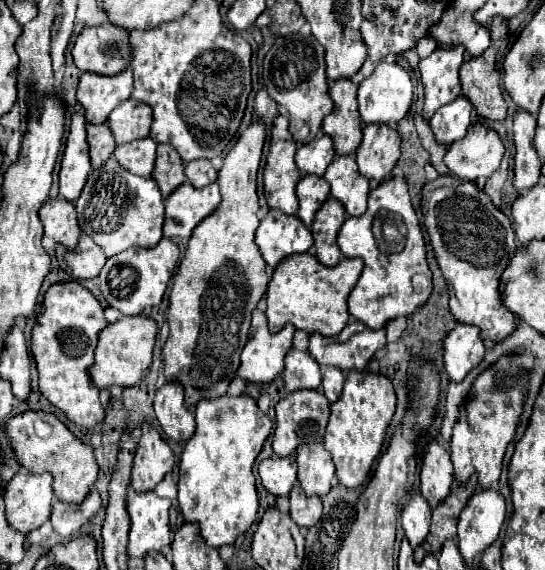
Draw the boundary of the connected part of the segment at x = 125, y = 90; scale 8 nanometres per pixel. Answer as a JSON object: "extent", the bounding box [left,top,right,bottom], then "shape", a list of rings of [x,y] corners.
{"extent":[77,72,133,124],"shape":[[[85,72],[79,78],[77,102],[85,110],[87,124],[103,124],[115,106],[131,98],[133,72],[121,72],[117,76],[99,76]]]}

